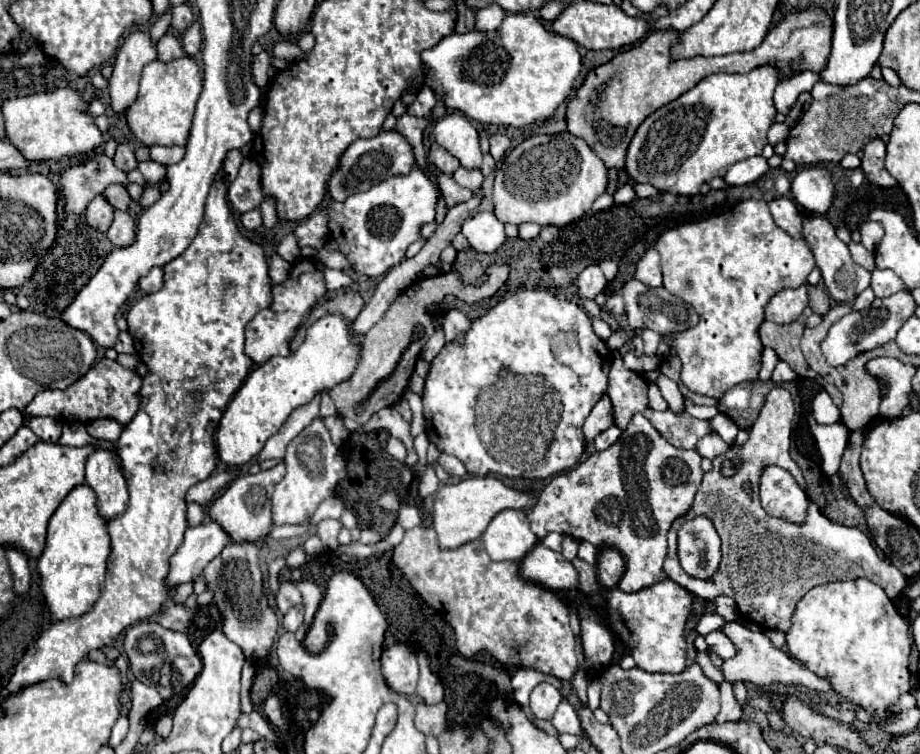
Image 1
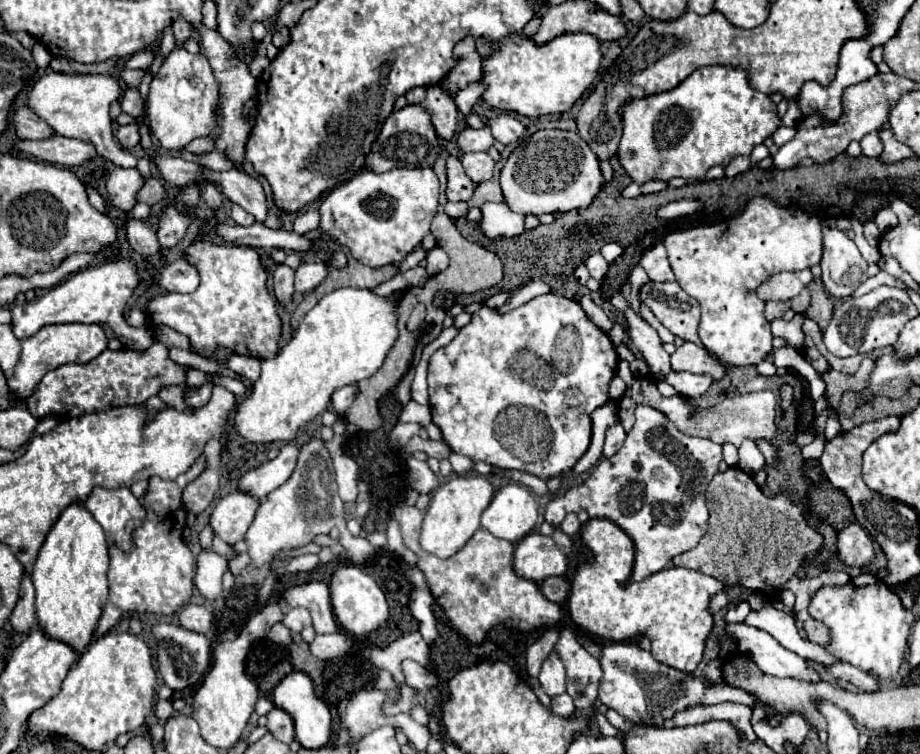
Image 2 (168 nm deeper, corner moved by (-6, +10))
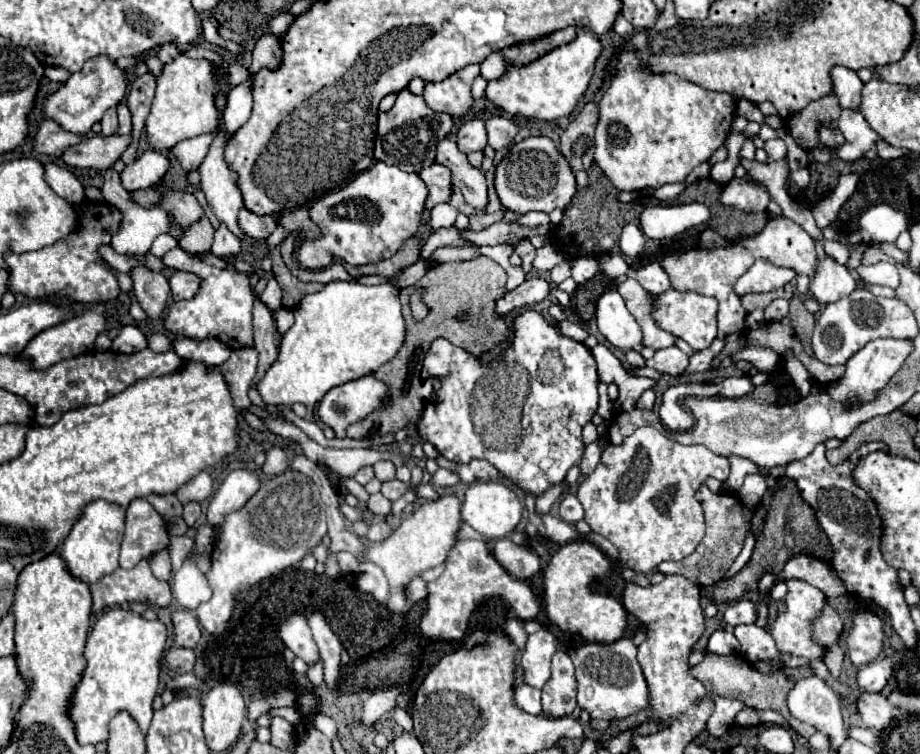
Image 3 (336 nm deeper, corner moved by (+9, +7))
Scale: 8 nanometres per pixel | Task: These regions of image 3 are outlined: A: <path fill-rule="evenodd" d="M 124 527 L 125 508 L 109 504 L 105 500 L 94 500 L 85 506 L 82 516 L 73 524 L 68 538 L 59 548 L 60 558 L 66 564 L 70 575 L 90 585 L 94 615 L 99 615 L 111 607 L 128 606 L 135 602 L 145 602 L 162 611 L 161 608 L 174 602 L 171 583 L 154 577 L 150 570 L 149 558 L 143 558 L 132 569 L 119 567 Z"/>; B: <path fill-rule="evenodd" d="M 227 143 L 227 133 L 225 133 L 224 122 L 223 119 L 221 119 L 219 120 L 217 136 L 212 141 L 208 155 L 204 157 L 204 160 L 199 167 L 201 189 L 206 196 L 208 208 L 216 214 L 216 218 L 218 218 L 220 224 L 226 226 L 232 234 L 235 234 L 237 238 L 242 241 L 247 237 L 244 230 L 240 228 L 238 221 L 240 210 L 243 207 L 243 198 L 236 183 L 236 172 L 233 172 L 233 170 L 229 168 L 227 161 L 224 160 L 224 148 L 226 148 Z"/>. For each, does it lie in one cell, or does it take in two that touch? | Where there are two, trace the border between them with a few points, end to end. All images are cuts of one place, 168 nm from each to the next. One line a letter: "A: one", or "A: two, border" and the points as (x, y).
A: two, border (119, 568), (102, 575), (90, 585)
B: one

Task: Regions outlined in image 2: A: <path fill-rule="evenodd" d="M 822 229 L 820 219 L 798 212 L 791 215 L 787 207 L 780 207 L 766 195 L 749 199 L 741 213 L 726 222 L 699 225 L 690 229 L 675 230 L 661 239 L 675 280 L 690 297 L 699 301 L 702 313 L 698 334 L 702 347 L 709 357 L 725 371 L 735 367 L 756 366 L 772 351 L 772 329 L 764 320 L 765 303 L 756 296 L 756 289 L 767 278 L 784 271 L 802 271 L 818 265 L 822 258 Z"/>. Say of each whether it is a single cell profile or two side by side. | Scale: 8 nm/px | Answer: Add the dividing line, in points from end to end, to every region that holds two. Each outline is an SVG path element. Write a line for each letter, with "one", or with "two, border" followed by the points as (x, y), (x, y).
A: one

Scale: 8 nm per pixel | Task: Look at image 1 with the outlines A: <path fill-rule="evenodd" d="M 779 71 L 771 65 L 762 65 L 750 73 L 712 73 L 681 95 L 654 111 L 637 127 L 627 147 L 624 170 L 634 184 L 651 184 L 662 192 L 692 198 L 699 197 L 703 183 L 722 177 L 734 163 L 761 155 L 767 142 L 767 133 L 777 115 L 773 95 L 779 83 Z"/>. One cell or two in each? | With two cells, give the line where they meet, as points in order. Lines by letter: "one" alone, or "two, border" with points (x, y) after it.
A: one

